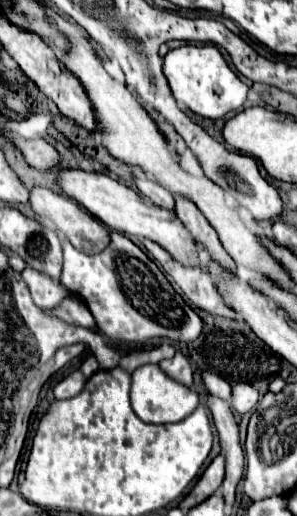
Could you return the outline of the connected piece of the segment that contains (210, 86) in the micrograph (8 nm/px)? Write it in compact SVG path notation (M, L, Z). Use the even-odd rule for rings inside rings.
M179 46L163 56L163 74L177 102L203 118L223 118L227 112L243 110L247 84L227 66L215 46Z

